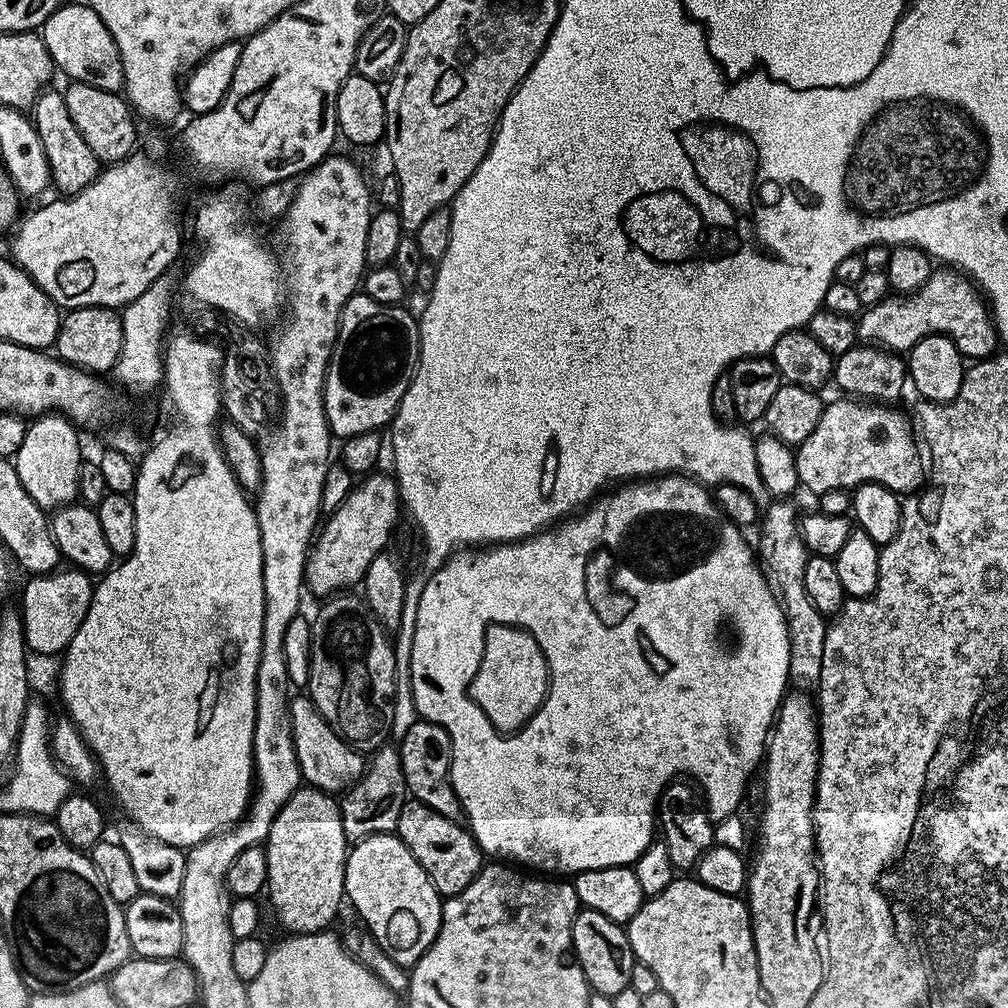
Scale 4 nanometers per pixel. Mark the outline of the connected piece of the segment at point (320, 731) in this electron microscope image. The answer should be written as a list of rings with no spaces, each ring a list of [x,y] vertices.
[[[304,694],[293,695],[288,702],[288,726],[292,730],[292,745],[300,763],[300,775],[311,787],[329,794],[340,794],[352,787],[364,774],[365,757],[355,752],[353,745],[328,725],[326,718]]]

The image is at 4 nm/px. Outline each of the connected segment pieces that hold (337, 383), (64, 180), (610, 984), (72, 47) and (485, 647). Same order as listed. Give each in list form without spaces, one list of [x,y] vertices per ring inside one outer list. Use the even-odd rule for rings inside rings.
[[[363,294],[350,297],[342,306],[336,345],[332,347],[328,372],[324,375],[324,413],[333,437],[347,438],[387,429],[414,378],[418,361],[420,325],[415,315],[411,316],[400,304],[374,302],[374,298]]]
[[[45,90],[36,99],[34,123],[38,138],[44,144],[48,172],[53,182],[56,183],[57,190],[60,191],[57,193],[71,198],[96,181],[96,177],[102,171],[102,162],[96,157],[94,150],[86,146],[86,138],[78,134],[78,126],[74,126],[74,118],[70,118],[70,110],[66,110],[63,91],[52,91]]]
[[[581,907],[572,927],[572,952],[592,992],[614,997],[630,988],[630,974],[634,974],[638,961],[628,941],[625,925],[615,924],[606,918],[606,914],[598,914],[598,910]]]
[[[65,3],[42,25],[44,45],[52,56],[53,65],[73,81],[93,84],[107,92],[119,93],[124,87],[124,67],[118,46],[106,30],[102,18],[87,3]]]
[[[488,640],[486,644],[480,644],[480,656],[484,660],[476,660],[476,668],[472,668],[472,676],[468,676],[471,684],[464,684],[467,693],[464,700],[484,716],[484,724],[492,728],[492,736],[500,736],[500,740],[516,740],[520,732],[524,732],[524,723],[526,712],[516,708],[516,700],[524,700],[527,696],[552,696],[552,679],[546,674],[536,676],[536,664],[542,661],[542,650],[535,646],[522,646],[521,648],[512,648],[512,668],[508,668],[508,656],[496,656],[494,654],[494,642]],[[482,677],[488,683],[488,697],[482,700],[482,703],[472,691],[474,685]]]

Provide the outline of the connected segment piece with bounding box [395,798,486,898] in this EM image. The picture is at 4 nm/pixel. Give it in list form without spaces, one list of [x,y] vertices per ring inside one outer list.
[[[409,798],[404,801],[402,814],[398,814],[398,826],[395,835],[418,858],[418,866],[426,870],[430,882],[440,891],[441,897],[457,896],[485,867],[486,856],[480,851],[480,845],[473,838],[471,831],[459,819],[438,814],[430,806],[423,804],[421,800]]]

